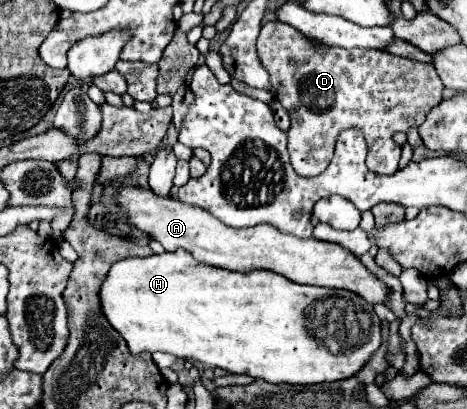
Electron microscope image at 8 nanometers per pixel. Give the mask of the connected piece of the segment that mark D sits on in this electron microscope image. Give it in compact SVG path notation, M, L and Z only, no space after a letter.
M268 21L262 25L258 37L258 57L264 69L270 73L272 93L288 111L292 125L288 129L288 151L292 167L298 175L318 175L322 173L334 151L336 135L348 127L360 127L364 139L368 143L366 165L374 173L394 173L398 169L400 147L392 141L396 131L408 131L410 127L418 127L426 113L442 101L442 81L436 69L430 63L412 61L404 57L396 57L388 51L380 53L380 49L340 49L328 47L322 43L310 41L304 33L294 29L288 23Z

